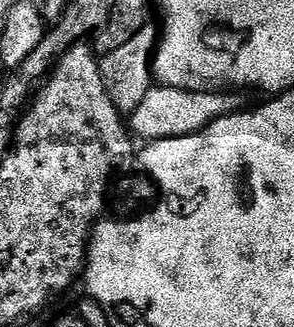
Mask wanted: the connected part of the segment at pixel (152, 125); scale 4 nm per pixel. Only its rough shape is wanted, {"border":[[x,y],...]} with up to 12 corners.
{"border":[[152,86],[130,112],[140,140],[176,139],[240,110],[235,93]]}

